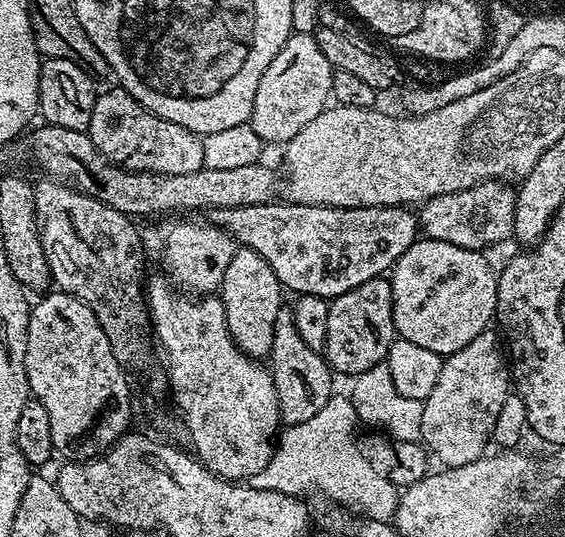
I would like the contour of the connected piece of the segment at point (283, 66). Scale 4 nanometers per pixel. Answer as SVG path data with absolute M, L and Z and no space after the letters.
M292 34L285 41L281 53L273 57L269 69L261 77L261 85L257 85L257 97L253 101L253 113L249 120L250 127L257 133L259 139L264 144L279 143L286 145L290 139L297 137L313 117L320 115L322 111L327 110L329 100L331 99L331 76L333 68L329 61L325 61L325 53L321 53L321 48L317 46L314 35L296 35Z

